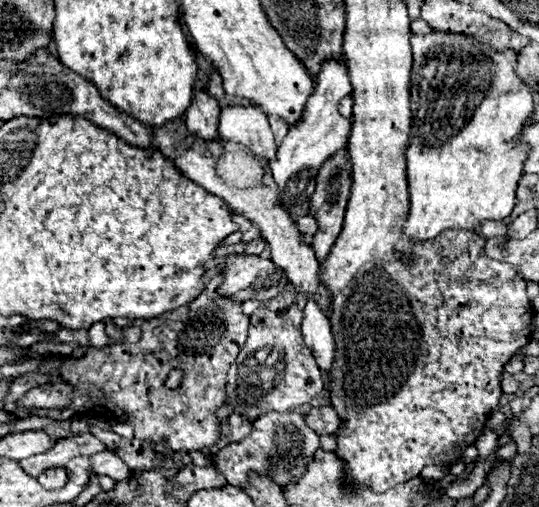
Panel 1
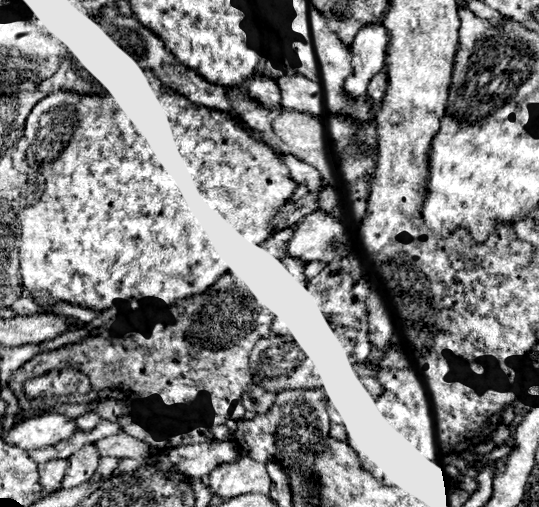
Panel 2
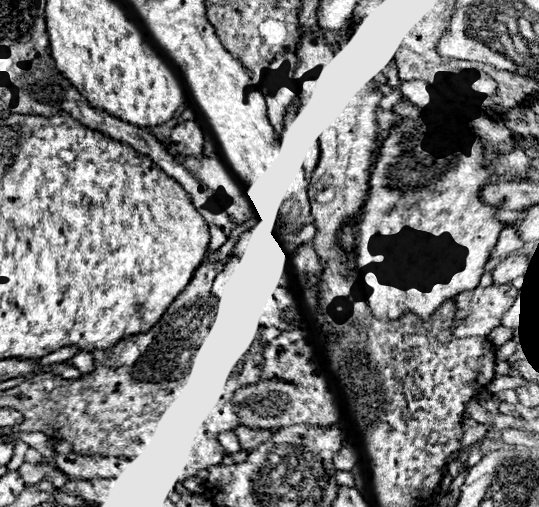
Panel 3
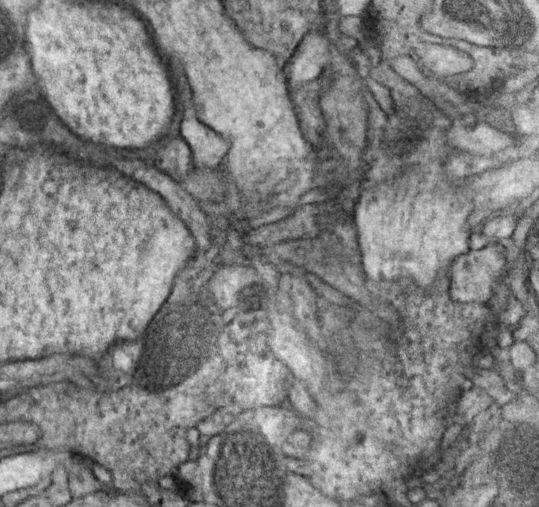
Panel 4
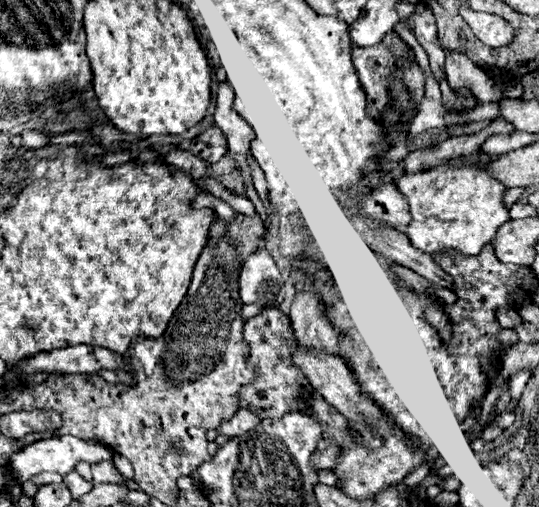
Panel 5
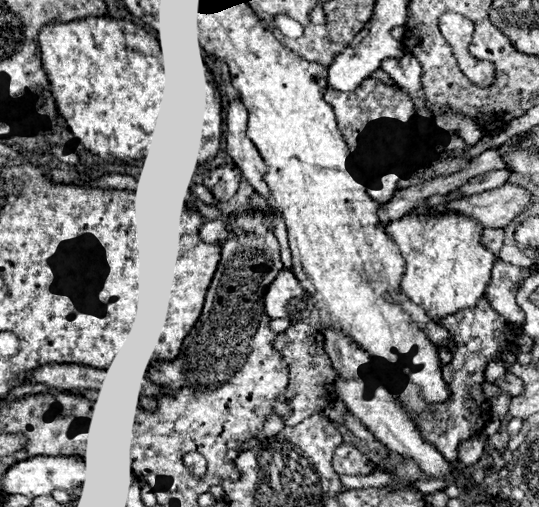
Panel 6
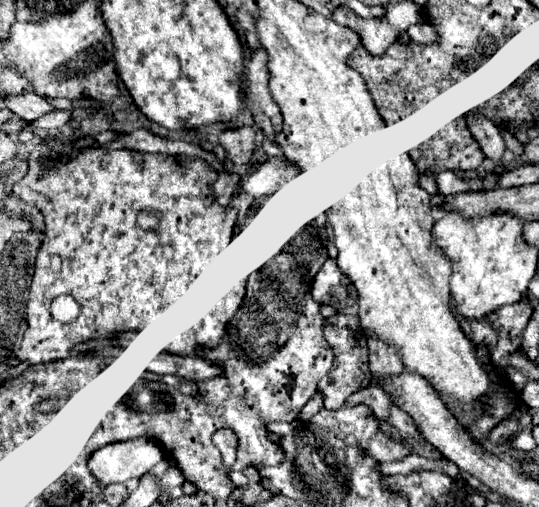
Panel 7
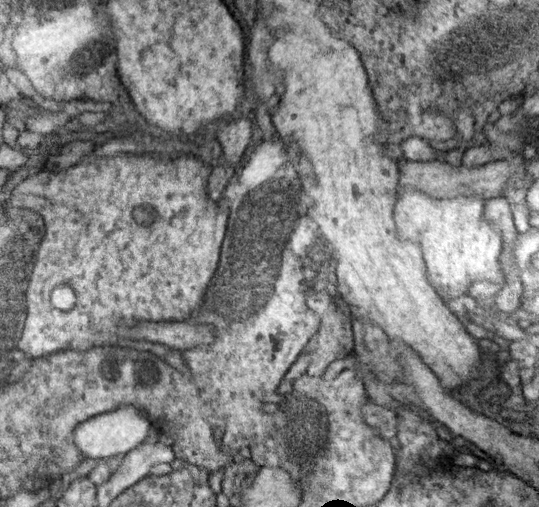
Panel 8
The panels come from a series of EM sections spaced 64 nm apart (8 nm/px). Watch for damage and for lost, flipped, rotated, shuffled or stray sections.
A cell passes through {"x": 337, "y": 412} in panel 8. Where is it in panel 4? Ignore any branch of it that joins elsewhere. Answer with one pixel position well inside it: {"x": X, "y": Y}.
{"x": 244, "y": 473}

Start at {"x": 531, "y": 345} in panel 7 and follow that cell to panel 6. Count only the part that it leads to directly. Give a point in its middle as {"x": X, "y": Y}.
{"x": 496, "y": 371}

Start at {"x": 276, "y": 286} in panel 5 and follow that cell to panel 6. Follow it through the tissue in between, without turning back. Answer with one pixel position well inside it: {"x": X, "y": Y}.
{"x": 285, "y": 299}

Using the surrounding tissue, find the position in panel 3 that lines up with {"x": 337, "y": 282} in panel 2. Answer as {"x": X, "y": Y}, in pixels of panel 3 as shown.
{"x": 292, "y": 353}

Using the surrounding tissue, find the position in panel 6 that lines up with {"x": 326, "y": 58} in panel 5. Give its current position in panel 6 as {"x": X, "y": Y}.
{"x": 303, "y": 103}

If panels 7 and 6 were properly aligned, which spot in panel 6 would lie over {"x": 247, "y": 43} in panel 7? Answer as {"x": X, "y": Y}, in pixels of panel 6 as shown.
{"x": 226, "y": 87}

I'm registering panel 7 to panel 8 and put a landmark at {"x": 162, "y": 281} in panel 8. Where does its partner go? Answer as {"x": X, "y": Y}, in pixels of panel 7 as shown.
{"x": 167, "y": 292}

